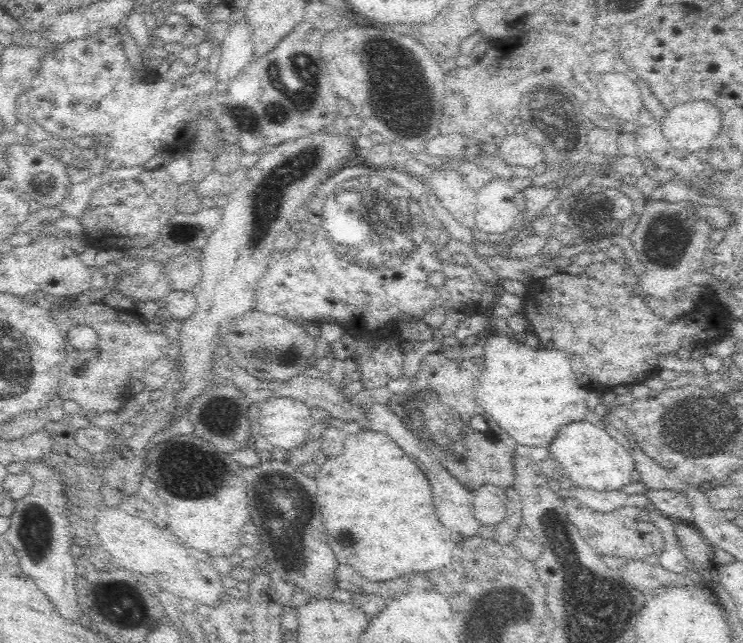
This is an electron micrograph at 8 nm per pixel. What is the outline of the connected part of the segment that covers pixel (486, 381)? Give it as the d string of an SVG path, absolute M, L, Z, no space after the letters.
M501 336L488 338L482 347L484 368L472 388L474 401L512 440L524 446L549 446L562 424L584 419L591 397L578 384L564 352L534 350Z

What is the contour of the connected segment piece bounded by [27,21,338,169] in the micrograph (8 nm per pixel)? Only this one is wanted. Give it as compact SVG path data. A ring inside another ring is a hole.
M301 21L288 36L284 36L274 44L264 56L256 58L254 55L250 62L244 66L234 78L228 82L217 79L215 71L202 70L187 74L178 80L170 80L162 76L154 77L151 73L141 78L135 78L137 71L131 68L130 61L126 62L122 47L110 48L98 44L92 36L66 42L62 50L48 53L41 62L42 68L36 78L32 79L28 88L28 103L30 104L30 117L35 127L42 128L44 132L56 139L72 141L77 136L100 136L107 134L111 138L111 145L105 152L105 164L109 169L123 167L141 167L142 164L157 153L167 152L174 155L183 152L197 138L204 136L200 130L200 119L216 121L217 134L226 142L238 144L240 152L252 154L258 152L262 146L276 146L288 138L308 136L318 132L320 128L329 126L334 122L332 118L336 112L336 96L332 100L324 100L322 88L330 86L326 65L320 58L320 42L326 32L320 32L308 22ZM273 105L273 115L284 118L276 122L266 112L268 106Z

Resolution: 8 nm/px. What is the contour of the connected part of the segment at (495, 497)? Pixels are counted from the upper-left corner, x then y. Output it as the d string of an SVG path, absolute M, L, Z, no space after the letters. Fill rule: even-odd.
M482 485L472 494L474 496L473 514L480 524L490 526L504 520L507 497L501 488L494 485Z

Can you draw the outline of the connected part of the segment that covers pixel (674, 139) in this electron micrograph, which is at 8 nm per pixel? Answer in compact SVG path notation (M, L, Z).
M689 101L678 104L666 114L666 118L662 120L662 130L664 130L666 140L674 148L686 148L686 150L697 154L705 151L714 140L714 137L722 132L720 117L717 107L709 101Z

